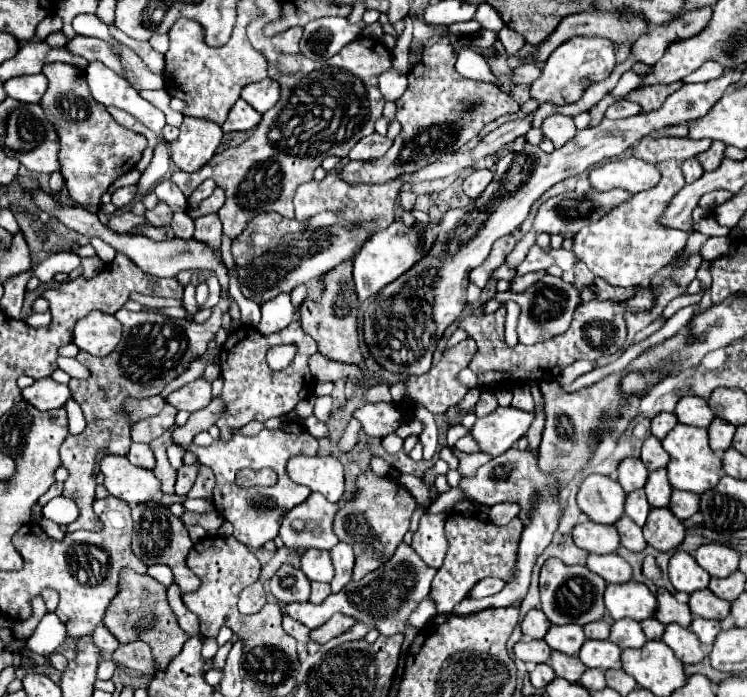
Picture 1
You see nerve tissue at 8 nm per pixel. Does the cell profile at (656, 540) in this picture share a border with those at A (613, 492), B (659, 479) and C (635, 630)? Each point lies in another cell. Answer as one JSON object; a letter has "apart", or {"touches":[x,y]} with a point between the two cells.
{"A":"apart","B":{"touches":[659,507]},"C":"apart"}

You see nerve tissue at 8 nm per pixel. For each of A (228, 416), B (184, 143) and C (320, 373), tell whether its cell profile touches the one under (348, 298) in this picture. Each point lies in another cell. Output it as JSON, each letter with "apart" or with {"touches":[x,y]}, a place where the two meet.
{"A":{"touches":[308,333]},"B":"apart","C":{"touches":[336,360]}}

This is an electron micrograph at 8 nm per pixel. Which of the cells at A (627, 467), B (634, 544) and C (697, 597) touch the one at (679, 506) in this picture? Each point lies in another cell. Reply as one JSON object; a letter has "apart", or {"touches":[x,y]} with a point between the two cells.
{"A":"apart","B":"apart","C":"apart"}

